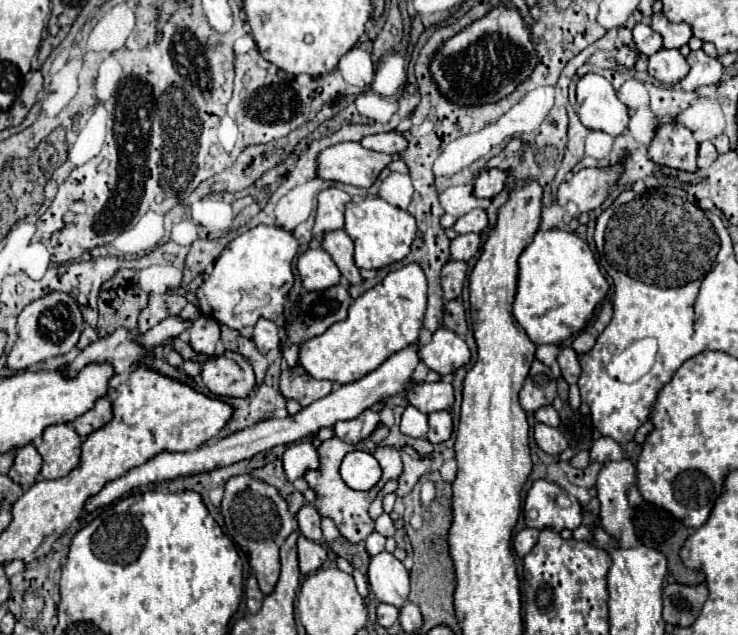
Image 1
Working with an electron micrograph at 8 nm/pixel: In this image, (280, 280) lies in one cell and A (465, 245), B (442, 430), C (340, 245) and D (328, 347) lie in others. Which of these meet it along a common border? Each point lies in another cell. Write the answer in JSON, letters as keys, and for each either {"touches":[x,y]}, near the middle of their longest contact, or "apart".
{"A":"apart","B":"apart","C":"apart","D":"apart"}

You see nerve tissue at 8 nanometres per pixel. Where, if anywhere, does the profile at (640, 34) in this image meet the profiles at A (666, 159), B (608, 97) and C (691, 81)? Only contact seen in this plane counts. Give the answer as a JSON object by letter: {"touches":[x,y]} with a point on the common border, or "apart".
{"A":"apart","B":"apart","C":"apart"}

